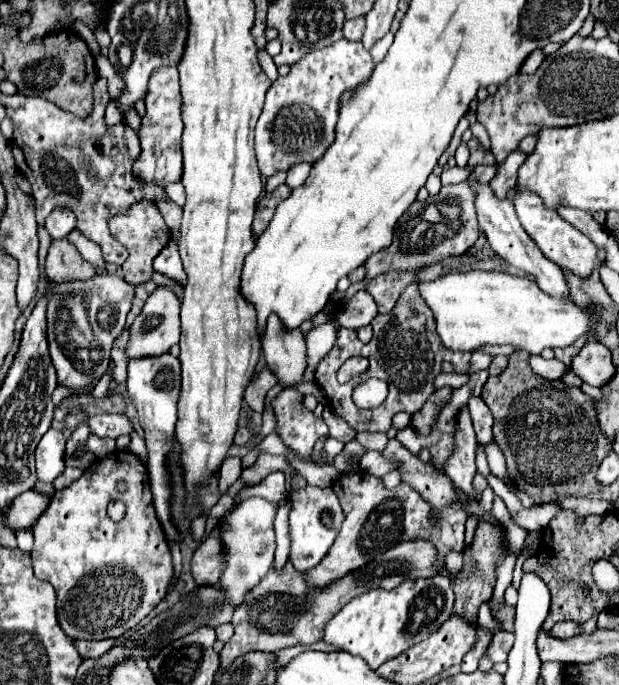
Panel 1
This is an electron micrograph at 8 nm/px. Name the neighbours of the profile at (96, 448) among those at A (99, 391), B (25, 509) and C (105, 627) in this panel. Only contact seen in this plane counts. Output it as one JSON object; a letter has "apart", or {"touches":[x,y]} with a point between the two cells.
{"A":"apart","B":"apart","C":{"touches":[107,455]}}

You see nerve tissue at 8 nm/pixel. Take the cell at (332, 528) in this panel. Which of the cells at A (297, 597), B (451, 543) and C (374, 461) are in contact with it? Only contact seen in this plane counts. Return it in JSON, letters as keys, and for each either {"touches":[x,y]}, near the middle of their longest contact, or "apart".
{"A":{"touches":[295,567]},"B":{"touches":[338,532]},"C":"apart"}

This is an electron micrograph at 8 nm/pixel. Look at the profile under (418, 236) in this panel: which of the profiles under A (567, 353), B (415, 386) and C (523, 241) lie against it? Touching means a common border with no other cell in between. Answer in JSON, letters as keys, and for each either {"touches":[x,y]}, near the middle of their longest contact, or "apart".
{"A":"apart","B":{"touches":[388,271]},"C":{"touches":[474,205]}}

